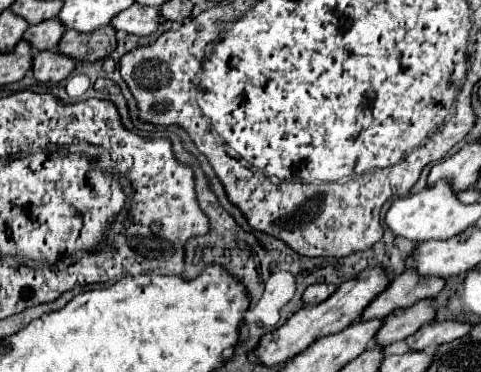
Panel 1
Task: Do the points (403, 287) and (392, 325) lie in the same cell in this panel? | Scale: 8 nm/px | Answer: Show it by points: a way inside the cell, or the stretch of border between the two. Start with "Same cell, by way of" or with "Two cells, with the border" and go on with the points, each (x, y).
Two cells, with the border (382, 318), (387, 317), (398, 309), (411, 307), (418, 303), (418, 301), (426, 299), (432, 301)

